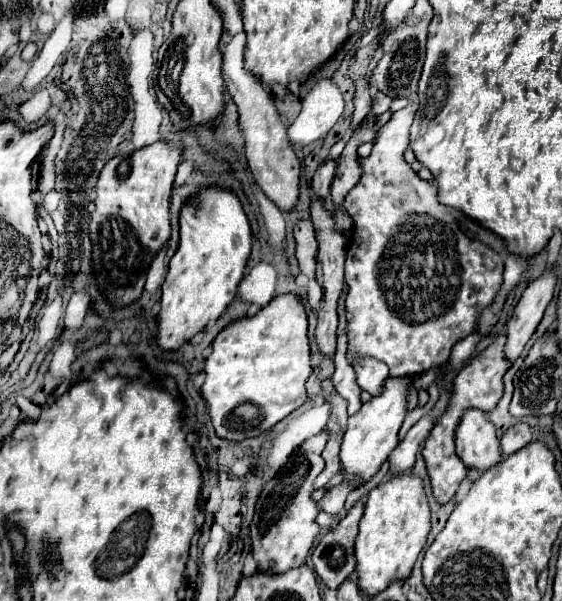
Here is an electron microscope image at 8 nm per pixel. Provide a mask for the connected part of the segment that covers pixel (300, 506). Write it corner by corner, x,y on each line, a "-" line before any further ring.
328,429
306,439
262,489
256,501
254,519
250,523
252,553
254,561
258,563
258,571
284,573
288,569
302,567
306,563
310,549
316,537
320,535
320,525
316,523
316,517
322,509
312,499
312,493
314,493
314,481
324,469
322,449
326,447
326,441
328,441

